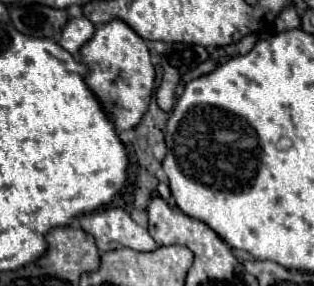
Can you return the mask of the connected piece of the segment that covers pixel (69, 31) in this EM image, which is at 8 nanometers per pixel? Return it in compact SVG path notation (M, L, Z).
M79 17L79 19L69 19L69 23L63 27L61 37L59 37L59 45L69 51L71 55L79 53L79 47L93 35L95 27L89 19Z

